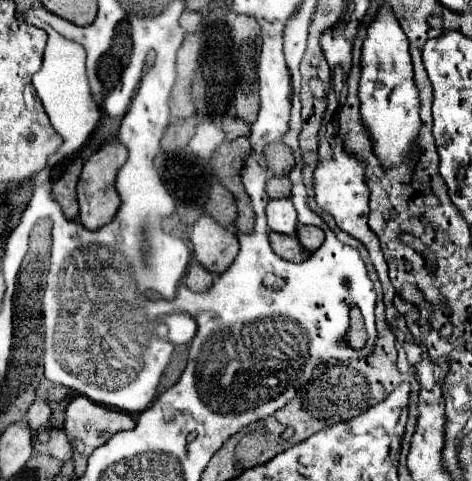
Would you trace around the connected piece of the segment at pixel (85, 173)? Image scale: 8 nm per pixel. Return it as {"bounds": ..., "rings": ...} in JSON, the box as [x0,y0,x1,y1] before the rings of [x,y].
{"bounds":[78,143,128,229],"rings":[[[108,143],[98,153],[94,153],[82,167],[82,177],[78,181],[78,203],[80,203],[80,221],[88,229],[98,229],[114,219],[116,211],[120,209],[120,195],[114,187],[118,169],[126,163],[128,149],[120,143]]]}

